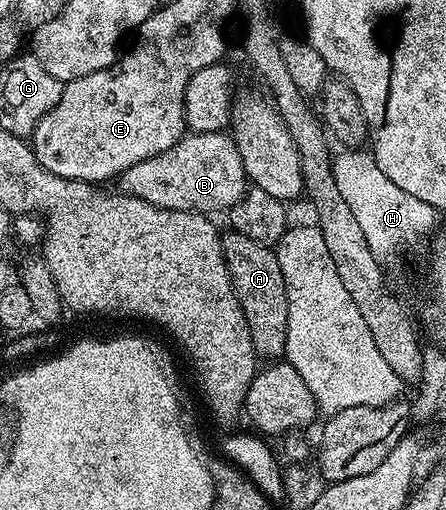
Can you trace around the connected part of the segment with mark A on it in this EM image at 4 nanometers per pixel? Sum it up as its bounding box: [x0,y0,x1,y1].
[220,229,287,360]

